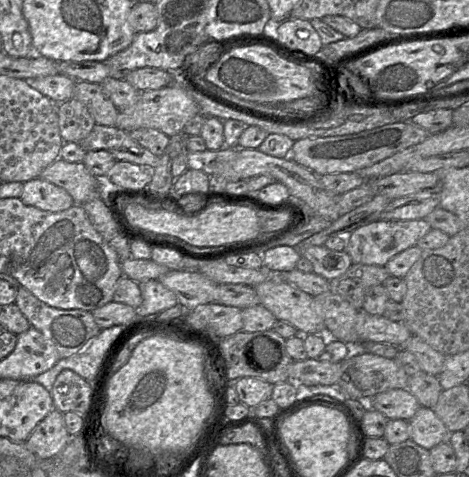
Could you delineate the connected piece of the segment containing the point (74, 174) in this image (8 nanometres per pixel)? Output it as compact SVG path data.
M58 158L41 172L40 178L65 189L76 205L83 205L87 201L103 197L103 181L92 175L82 162L72 163Z

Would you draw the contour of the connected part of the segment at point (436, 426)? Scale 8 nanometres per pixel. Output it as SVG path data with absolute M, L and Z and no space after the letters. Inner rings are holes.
M420 407L409 420L410 439L417 445L431 450L447 440L450 432L433 409Z

